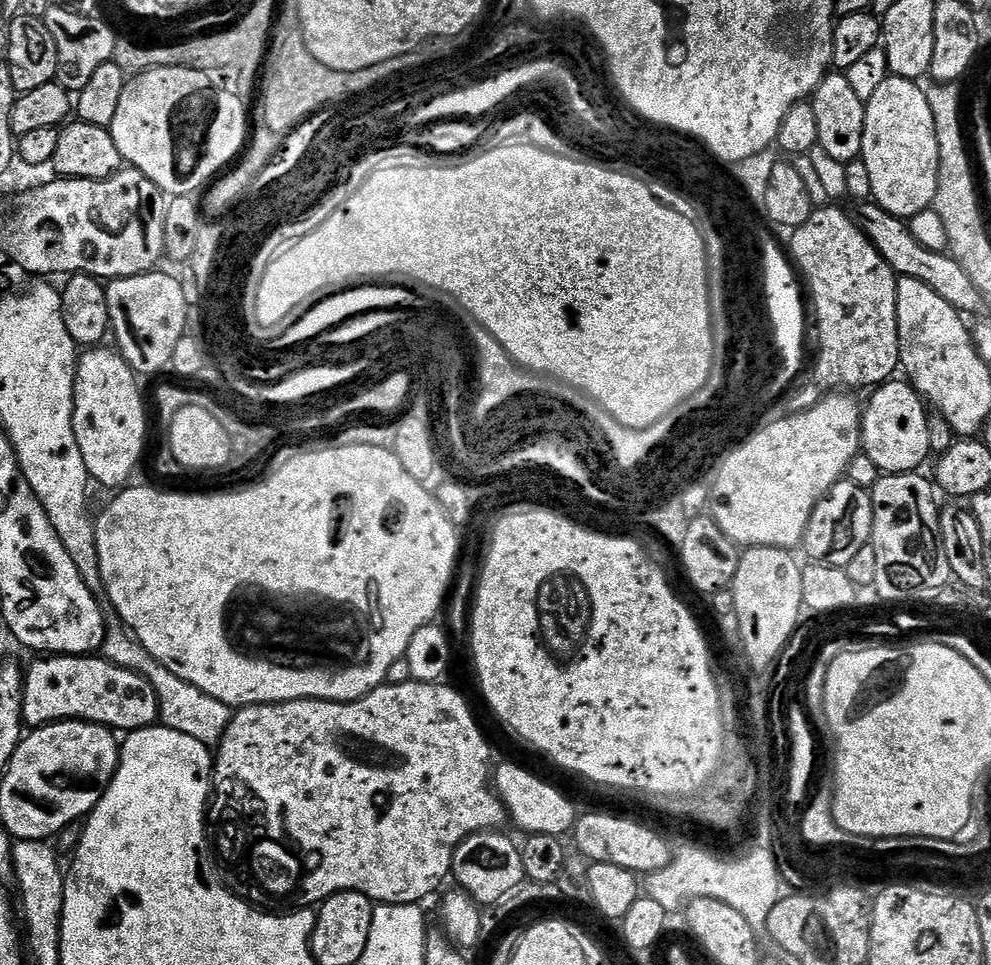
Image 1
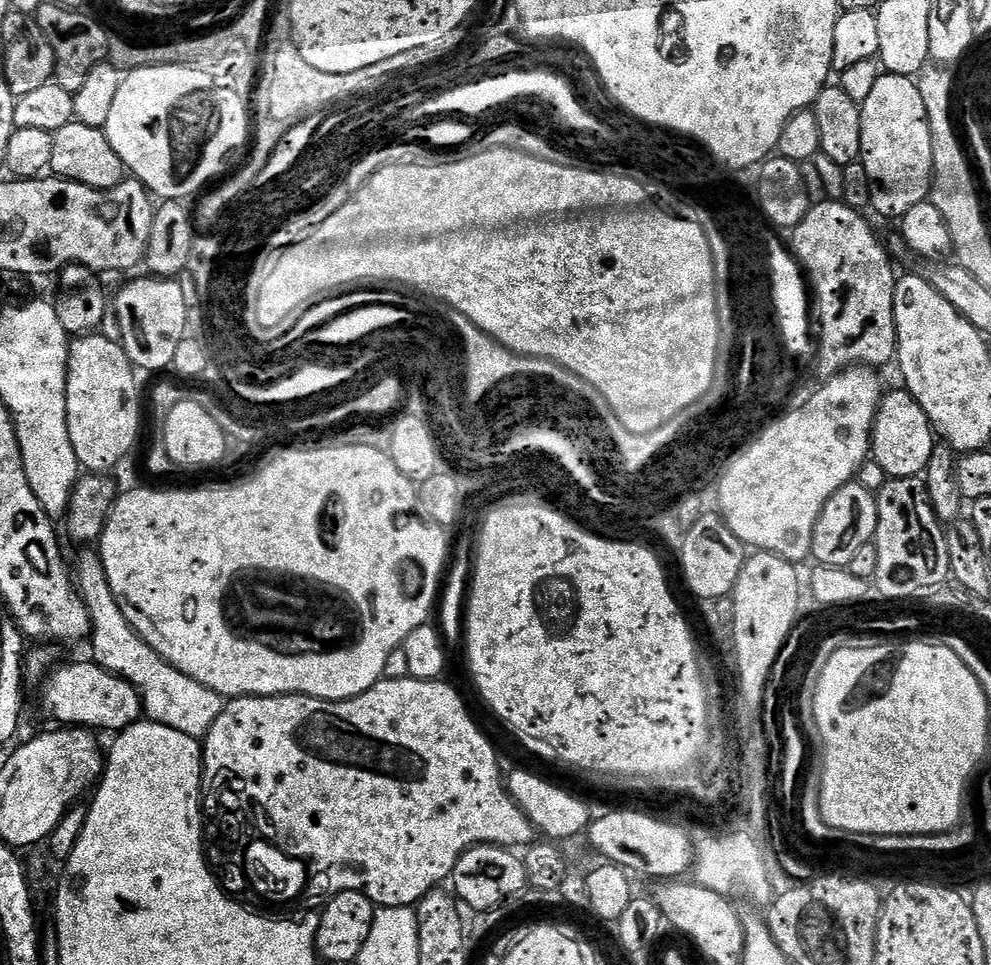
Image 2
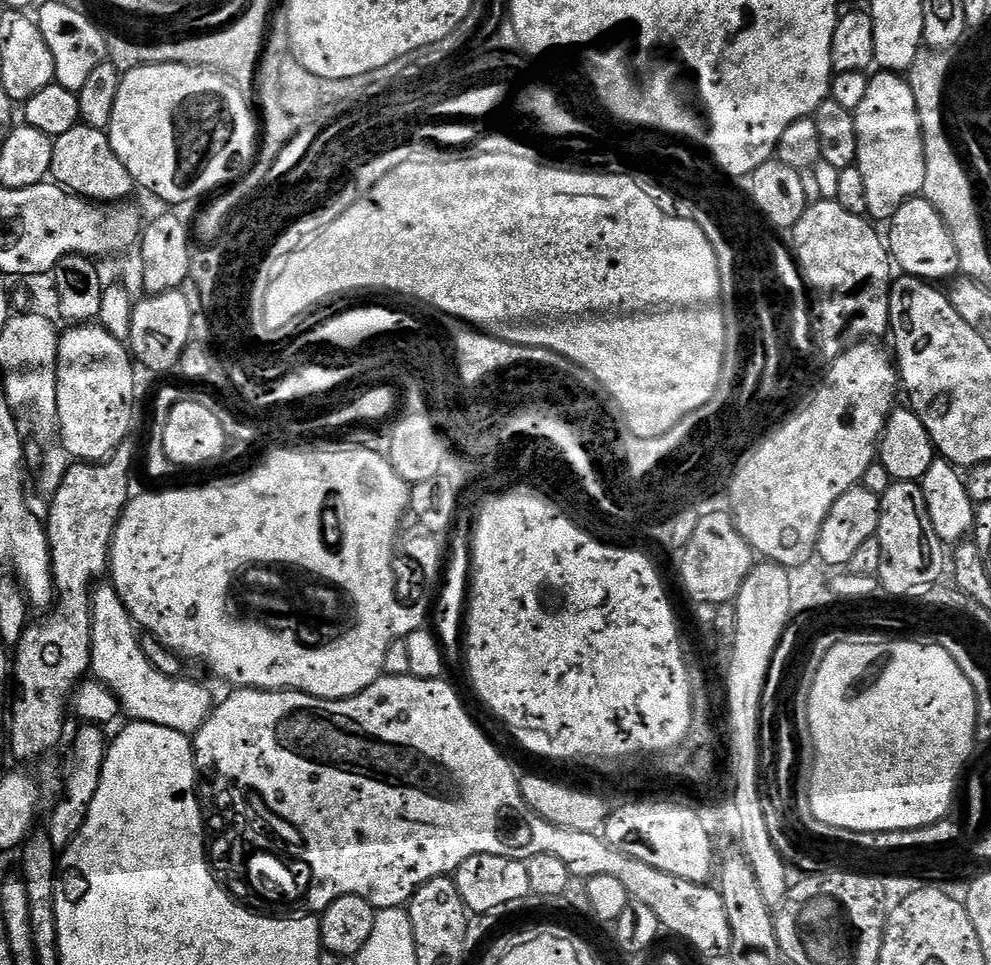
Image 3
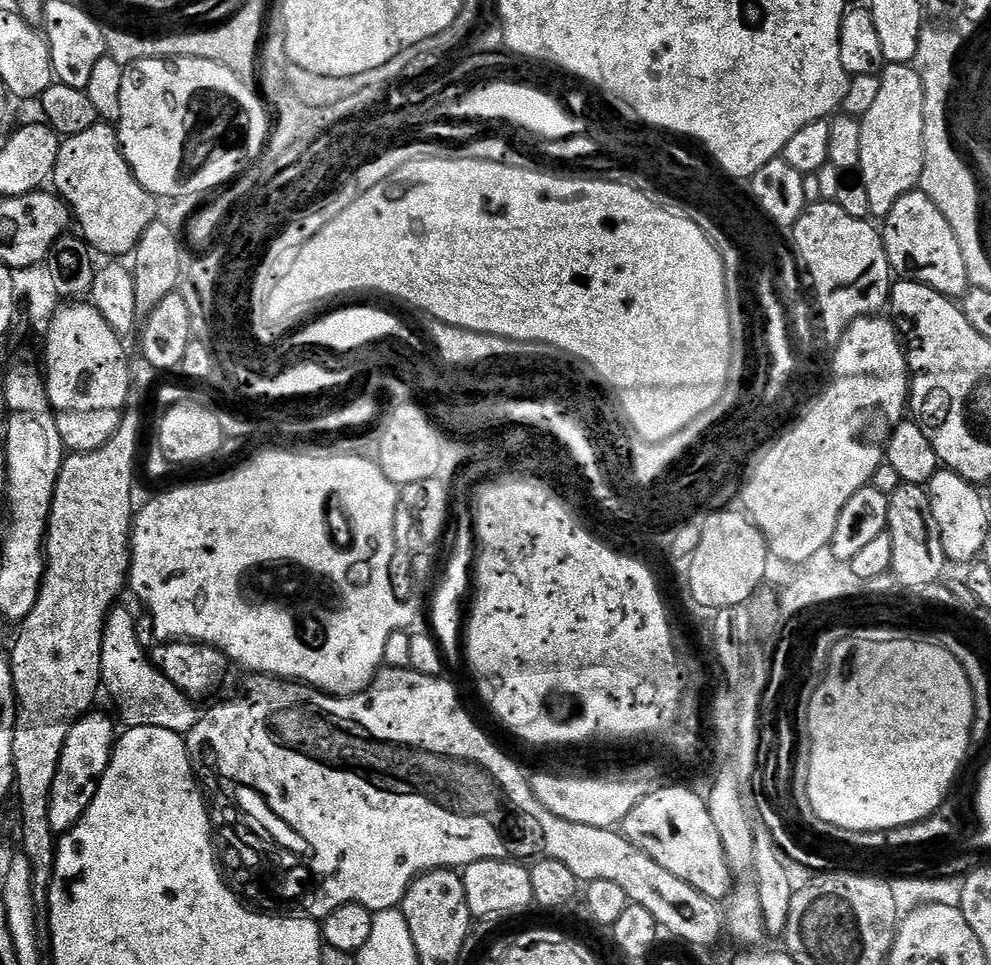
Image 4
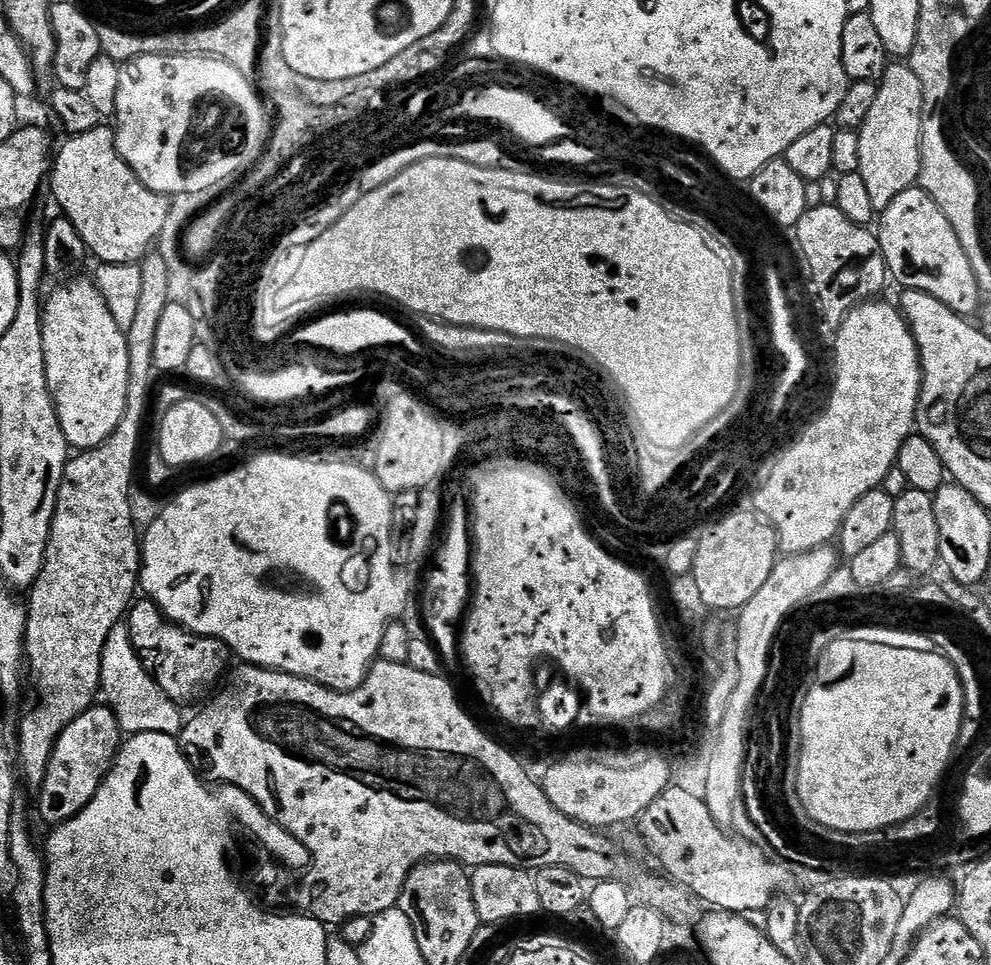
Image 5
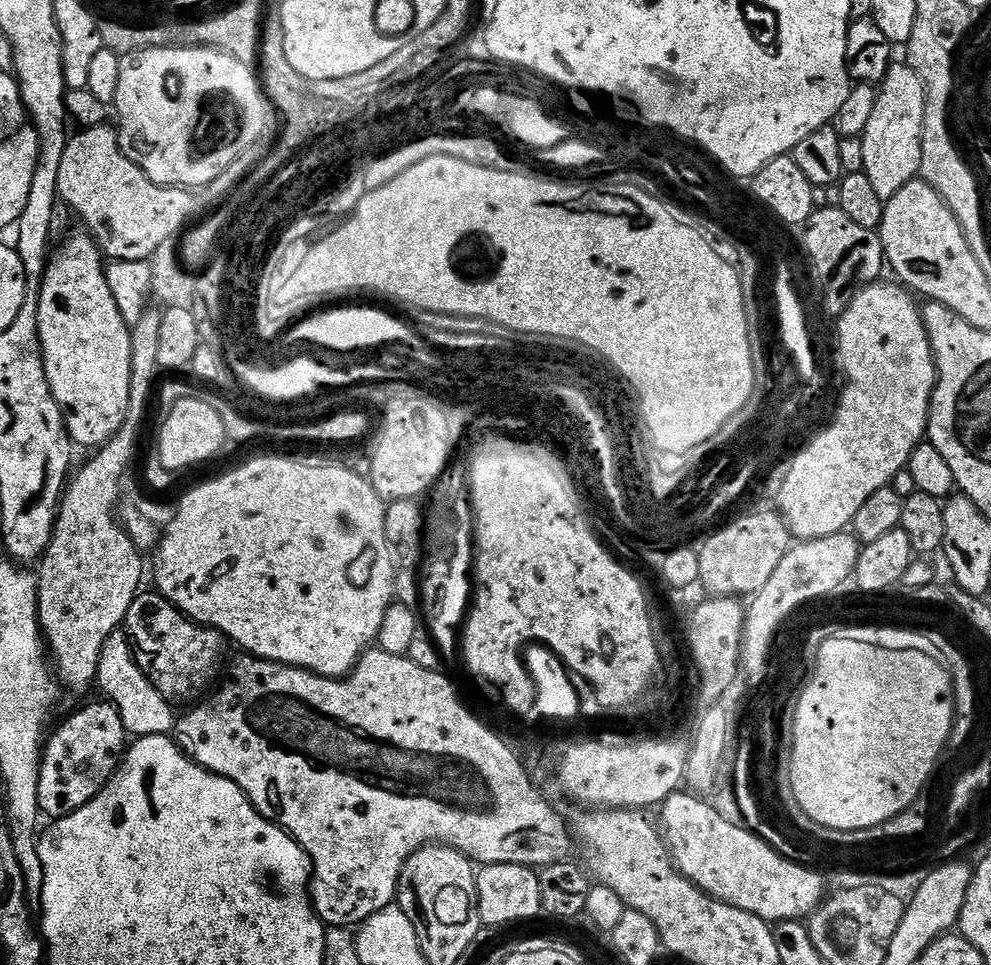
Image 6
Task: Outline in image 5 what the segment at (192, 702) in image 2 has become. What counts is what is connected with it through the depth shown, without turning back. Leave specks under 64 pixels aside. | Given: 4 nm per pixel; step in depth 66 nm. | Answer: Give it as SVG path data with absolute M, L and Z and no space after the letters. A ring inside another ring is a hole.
M105 658L102 662L102 678L100 679L103 699L116 713L120 723L121 733L128 736L138 734L166 734L167 736L179 737L186 723L186 716L180 713L181 705L171 700L163 692L152 673L146 669L144 661L140 658L135 660L112 660Z

